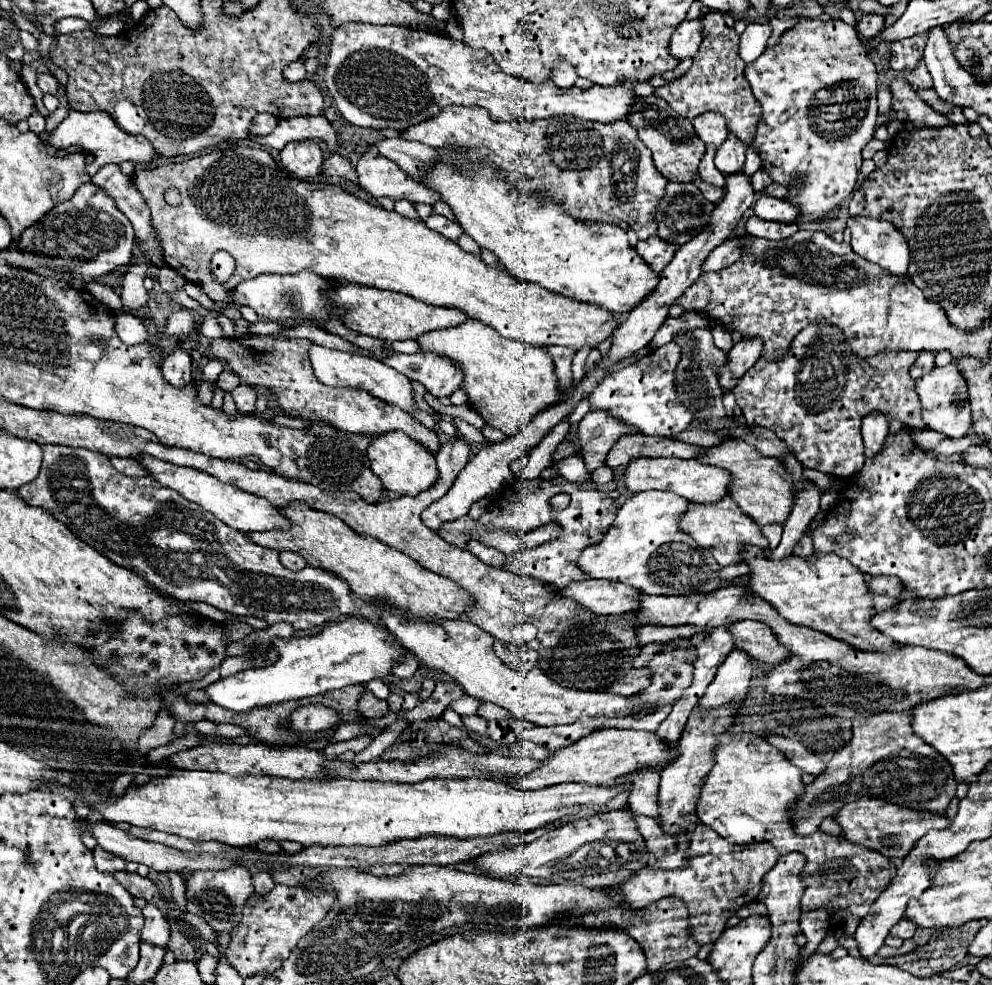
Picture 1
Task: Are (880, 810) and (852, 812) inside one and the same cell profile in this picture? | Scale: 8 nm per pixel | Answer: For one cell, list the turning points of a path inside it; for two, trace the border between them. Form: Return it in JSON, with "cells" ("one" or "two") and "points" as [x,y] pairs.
{"cells":"one","points":[[868,818]]}

